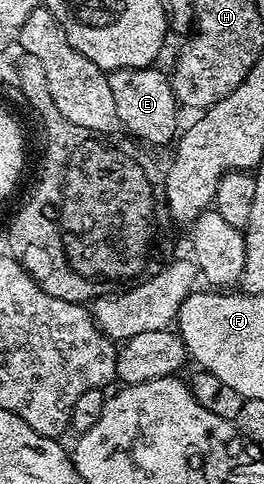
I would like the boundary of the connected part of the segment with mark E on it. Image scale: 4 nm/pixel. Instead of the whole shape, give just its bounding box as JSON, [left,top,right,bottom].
[108,66,178,144]

